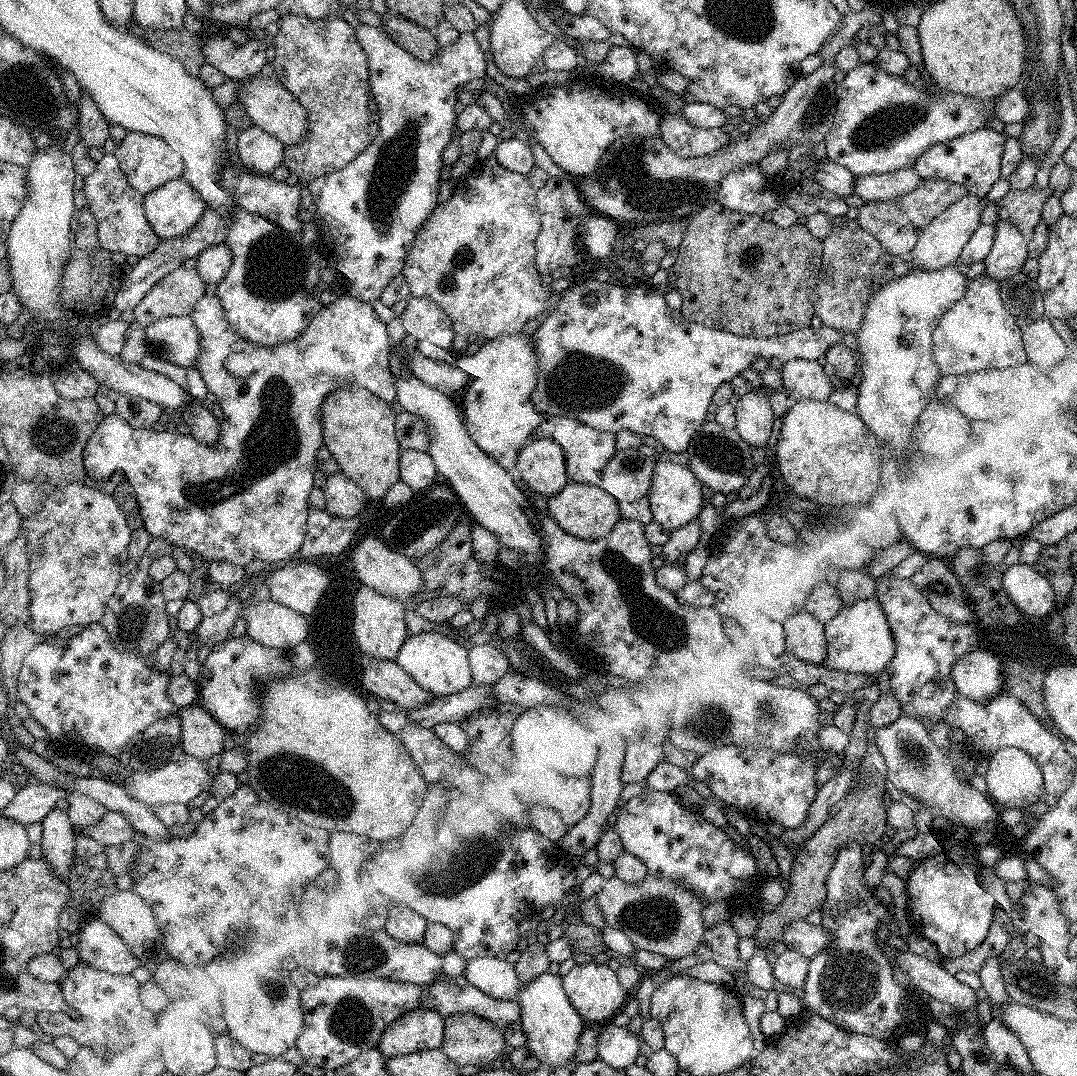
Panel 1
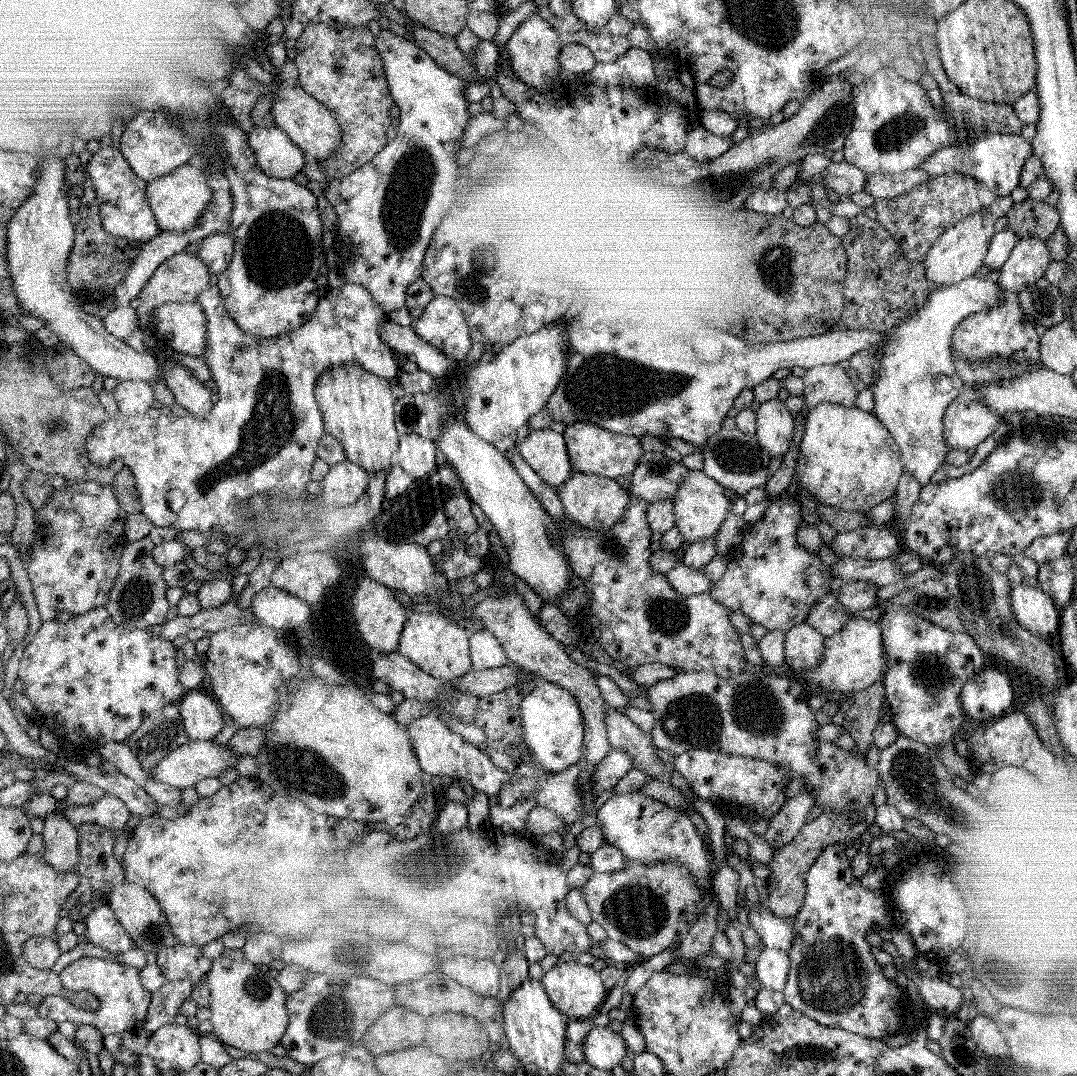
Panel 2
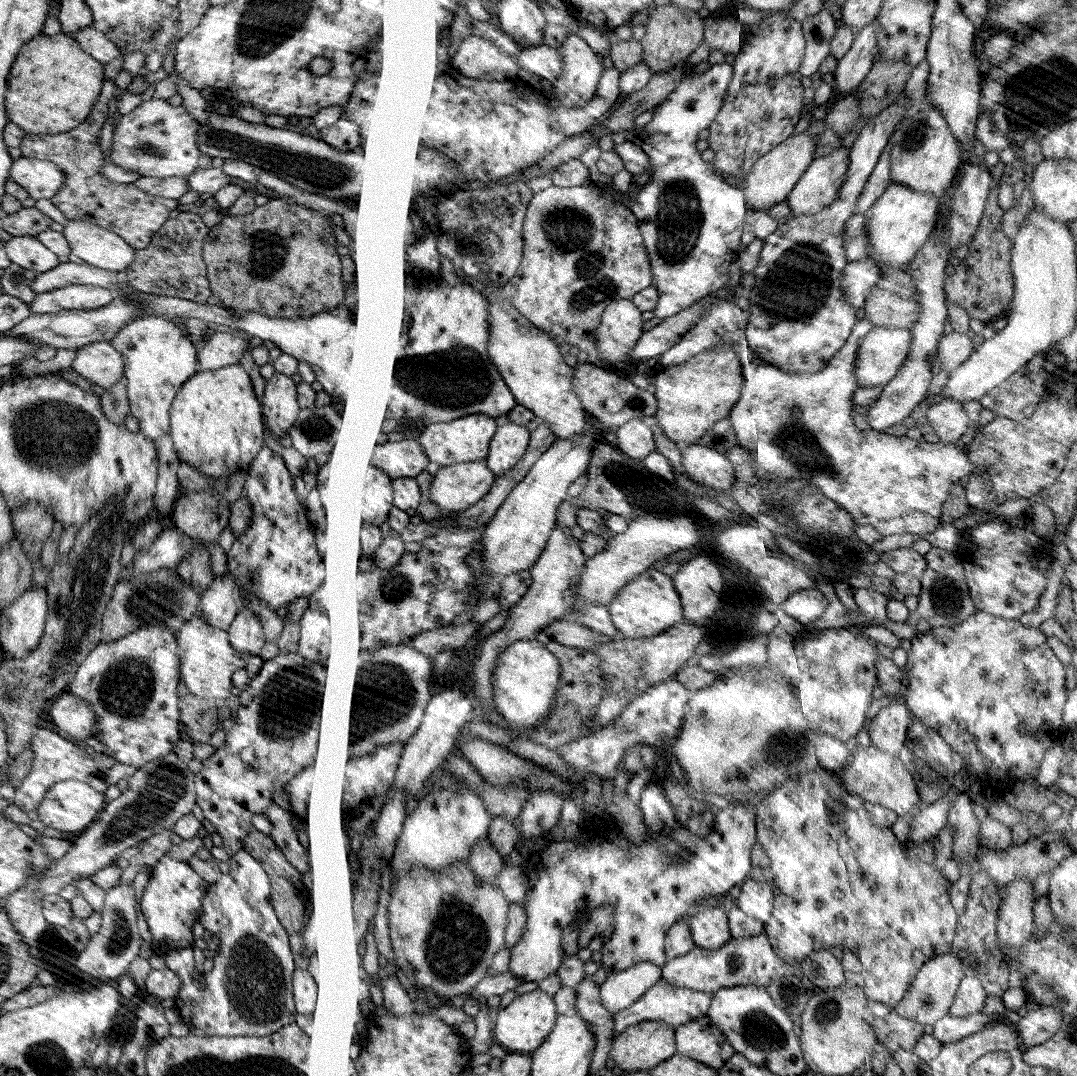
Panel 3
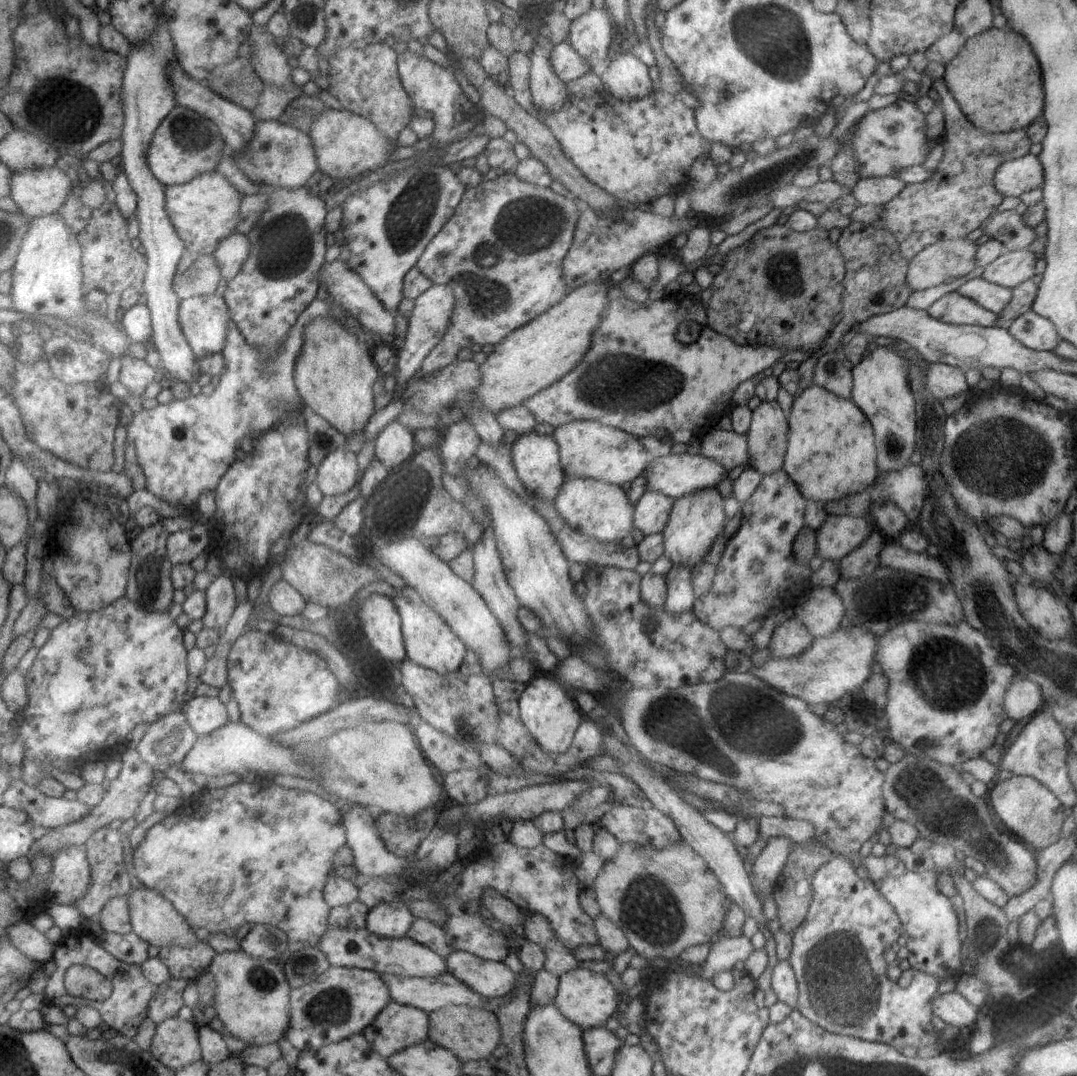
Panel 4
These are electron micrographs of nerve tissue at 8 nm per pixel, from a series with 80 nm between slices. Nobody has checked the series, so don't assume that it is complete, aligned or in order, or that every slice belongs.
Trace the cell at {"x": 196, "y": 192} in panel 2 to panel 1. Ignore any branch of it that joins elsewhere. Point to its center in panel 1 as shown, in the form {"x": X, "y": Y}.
{"x": 175, "y": 209}

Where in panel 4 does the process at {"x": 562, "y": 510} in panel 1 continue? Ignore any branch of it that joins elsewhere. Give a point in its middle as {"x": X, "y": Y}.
{"x": 594, "y": 507}

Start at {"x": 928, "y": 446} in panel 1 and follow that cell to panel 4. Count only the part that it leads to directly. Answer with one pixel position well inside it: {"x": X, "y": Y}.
{"x": 943, "y": 382}

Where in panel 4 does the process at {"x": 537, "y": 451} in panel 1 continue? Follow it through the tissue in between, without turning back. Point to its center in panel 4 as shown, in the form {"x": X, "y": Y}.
{"x": 536, "y": 456}

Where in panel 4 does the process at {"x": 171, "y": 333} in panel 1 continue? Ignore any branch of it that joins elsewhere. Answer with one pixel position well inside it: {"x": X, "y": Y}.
{"x": 205, "y": 318}

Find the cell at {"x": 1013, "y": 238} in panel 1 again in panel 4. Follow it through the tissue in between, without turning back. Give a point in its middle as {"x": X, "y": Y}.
{"x": 1014, "y": 268}

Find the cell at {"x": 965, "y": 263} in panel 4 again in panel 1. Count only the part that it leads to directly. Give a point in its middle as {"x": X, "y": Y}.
{"x": 945, "y": 237}

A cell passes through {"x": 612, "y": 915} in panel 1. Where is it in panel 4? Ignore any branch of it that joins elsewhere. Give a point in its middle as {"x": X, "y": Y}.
{"x": 659, "y": 900}

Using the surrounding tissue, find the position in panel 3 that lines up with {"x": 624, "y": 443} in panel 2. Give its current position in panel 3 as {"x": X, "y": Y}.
{"x": 440, "y": 430}

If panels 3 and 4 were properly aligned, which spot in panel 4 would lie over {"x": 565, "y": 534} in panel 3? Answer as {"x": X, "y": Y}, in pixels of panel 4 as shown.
{"x": 482, "y": 559}

